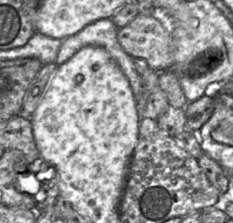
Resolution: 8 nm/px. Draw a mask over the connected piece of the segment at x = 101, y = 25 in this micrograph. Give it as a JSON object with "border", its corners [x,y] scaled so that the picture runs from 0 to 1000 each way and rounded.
{"border":[[[476,81],[425,85],[365,117],[335,148],[270,179],[232,283],[249,296],[279,283],[356,211],[433,211],[511,291],[588,453],[605,408],[605,336],[579,314],[567,256],[515,206],[502,175],[506,135],[506,121],[494,117]]]}

